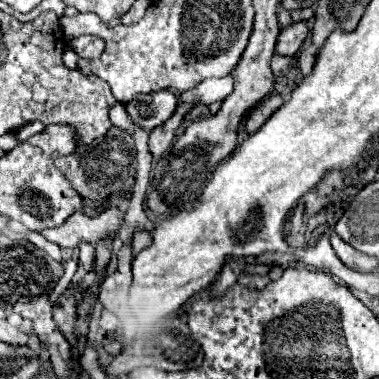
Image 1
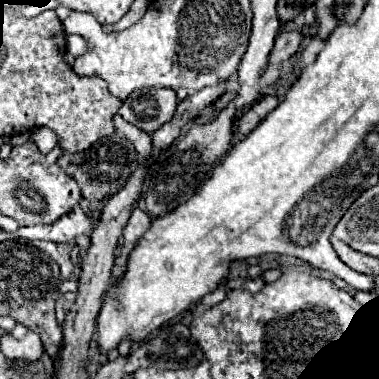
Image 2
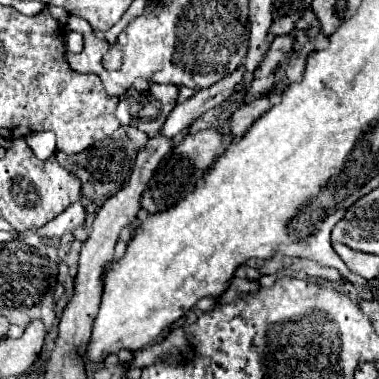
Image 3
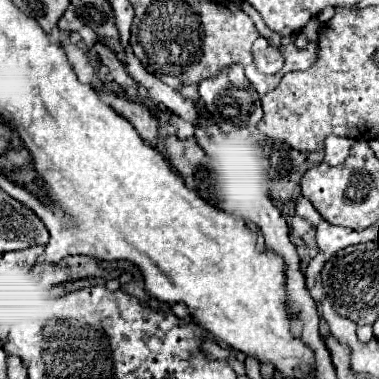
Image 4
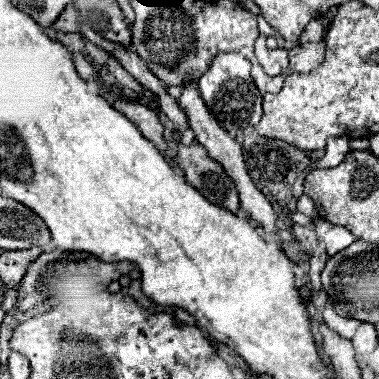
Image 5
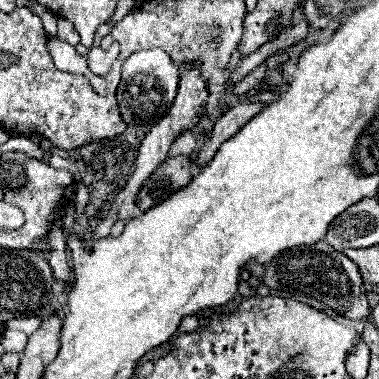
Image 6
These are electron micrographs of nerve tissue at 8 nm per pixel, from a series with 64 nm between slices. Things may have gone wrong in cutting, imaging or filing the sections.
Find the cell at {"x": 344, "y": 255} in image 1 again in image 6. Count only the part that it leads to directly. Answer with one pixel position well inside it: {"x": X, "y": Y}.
{"x": 377, "y": 263}

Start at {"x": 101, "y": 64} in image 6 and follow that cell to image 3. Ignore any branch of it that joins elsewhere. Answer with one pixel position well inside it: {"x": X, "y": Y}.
{"x": 113, "y": 60}

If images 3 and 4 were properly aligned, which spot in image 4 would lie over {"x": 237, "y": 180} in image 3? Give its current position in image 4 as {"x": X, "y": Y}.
{"x": 141, "y": 180}

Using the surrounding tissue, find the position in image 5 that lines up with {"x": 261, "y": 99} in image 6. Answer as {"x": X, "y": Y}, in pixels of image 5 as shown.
{"x": 117, "y": 99}

